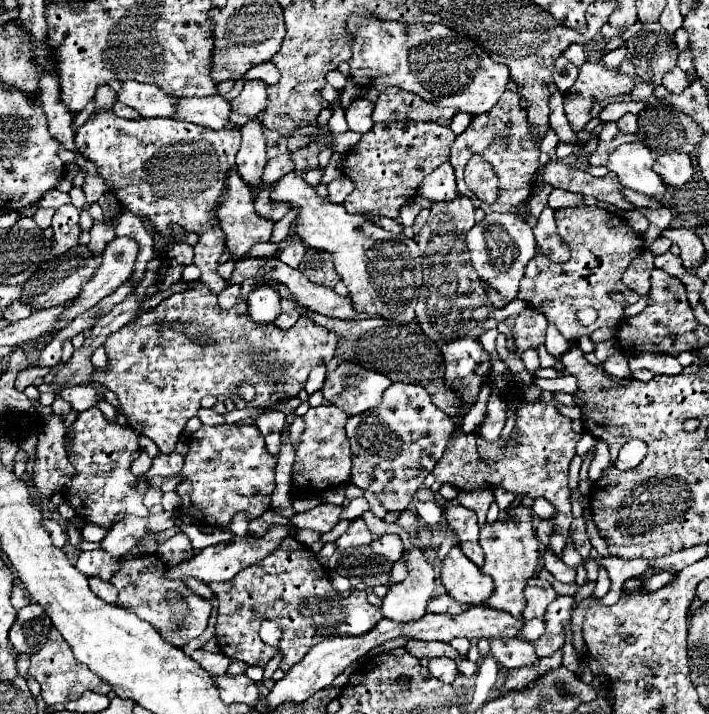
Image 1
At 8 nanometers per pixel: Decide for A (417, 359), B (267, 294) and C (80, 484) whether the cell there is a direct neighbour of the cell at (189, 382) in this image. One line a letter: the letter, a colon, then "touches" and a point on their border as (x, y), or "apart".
A: touches (323, 327)
B: touches (253, 319)
C: touches (133, 430)

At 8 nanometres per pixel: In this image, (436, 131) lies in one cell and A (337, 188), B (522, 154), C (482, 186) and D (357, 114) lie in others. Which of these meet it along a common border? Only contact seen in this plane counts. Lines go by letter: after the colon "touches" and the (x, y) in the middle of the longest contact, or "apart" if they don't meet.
A: touches (352, 187)
B: touches (451, 147)
C: apart
D: touches (369, 130)

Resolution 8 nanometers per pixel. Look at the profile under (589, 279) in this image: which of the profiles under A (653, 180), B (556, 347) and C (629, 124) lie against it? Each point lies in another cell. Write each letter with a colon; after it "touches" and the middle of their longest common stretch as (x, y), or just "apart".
A: apart
B: touches (559, 331)
C: apart

